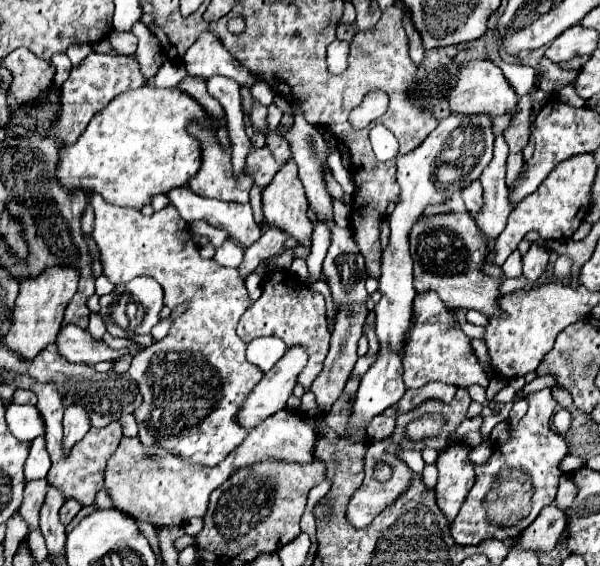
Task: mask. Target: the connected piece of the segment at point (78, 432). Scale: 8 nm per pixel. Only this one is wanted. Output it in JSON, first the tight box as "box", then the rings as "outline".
{"box":[62,404,90,456],"outline":[[[72,404],[66,408],[66,412],[64,412],[64,444],[62,444],[62,450],[66,456],[72,450],[72,446],[76,442],[80,442],[86,436],[86,432],[90,430],[90,422],[86,416],[88,416],[86,408],[80,404]]]}

